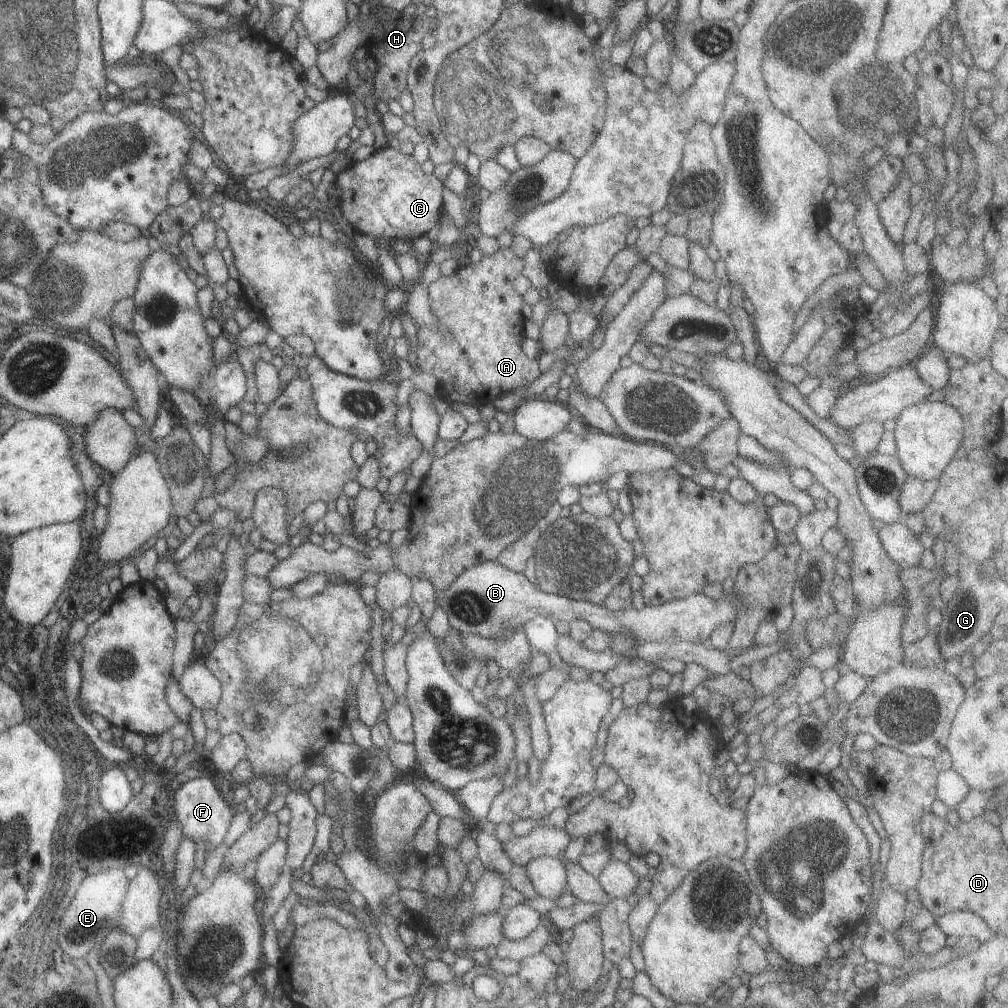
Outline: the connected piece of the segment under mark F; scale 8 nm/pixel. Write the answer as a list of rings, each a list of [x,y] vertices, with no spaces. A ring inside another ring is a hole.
[[[207,777],[191,778],[181,784],[173,793],[172,810],[179,826],[181,826],[182,836],[193,840],[193,844],[203,842],[205,854],[221,844],[234,815]]]

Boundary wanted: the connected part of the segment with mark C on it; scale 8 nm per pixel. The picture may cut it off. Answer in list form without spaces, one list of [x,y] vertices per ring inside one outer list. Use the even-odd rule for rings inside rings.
[[[398,149],[374,150],[367,158],[352,163],[335,176],[334,183],[341,194],[336,204],[343,218],[354,231],[369,237],[405,238],[415,240],[428,232],[440,220],[444,186],[433,174],[424,174],[411,155],[401,154]]]

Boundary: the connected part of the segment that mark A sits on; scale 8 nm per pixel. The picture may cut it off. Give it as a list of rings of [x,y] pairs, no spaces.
[[[500,248],[493,254],[483,256],[478,262],[459,266],[451,276],[440,275],[427,286],[429,312],[435,316],[435,328],[419,326],[416,332],[415,365],[419,373],[434,376],[438,383],[437,395],[451,403],[460,401],[463,404],[479,407],[491,405],[501,394],[510,393],[514,388],[529,385],[540,371],[537,357],[529,358],[521,351],[518,339],[523,335],[524,318],[521,308],[524,306],[521,296],[515,292],[513,281],[521,275],[523,261],[511,248]]]

